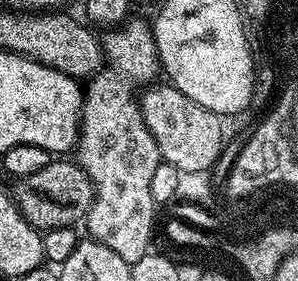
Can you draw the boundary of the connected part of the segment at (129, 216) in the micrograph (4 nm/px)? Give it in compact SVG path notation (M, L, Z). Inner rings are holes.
M136 16L130 17L121 25L112 27L106 34L109 35L103 38L104 66L88 79L83 90L81 132L77 136L75 162L93 182L93 203L83 221L83 226L89 229L88 237L99 244L107 244L107 248L111 248L115 256L123 256L125 262L132 264L144 254L150 253L152 247L149 245L153 242L155 203L151 196L151 180L155 176L155 168L159 168L163 161L155 136L149 130L145 117L141 115L137 93L156 79L153 77L159 74L161 62L157 58L153 27L146 19L144 22Z

